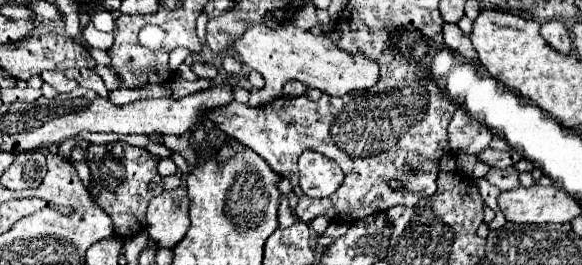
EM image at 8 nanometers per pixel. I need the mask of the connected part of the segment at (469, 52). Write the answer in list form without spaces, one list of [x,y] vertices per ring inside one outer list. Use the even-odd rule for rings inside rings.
[[[445,24],[443,26],[443,34],[445,34],[447,48],[459,52],[459,56],[463,56],[469,62],[477,60],[477,54],[475,54],[475,48],[471,44],[471,38],[465,36],[457,24]]]

